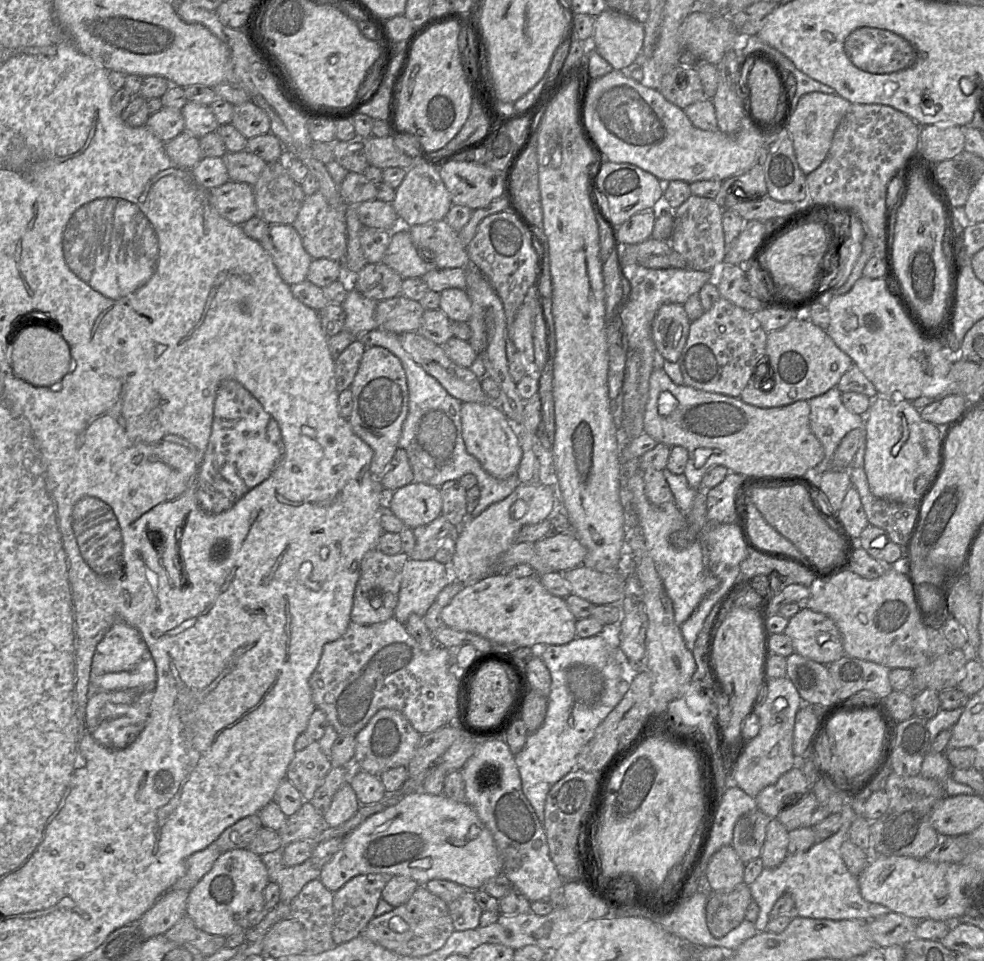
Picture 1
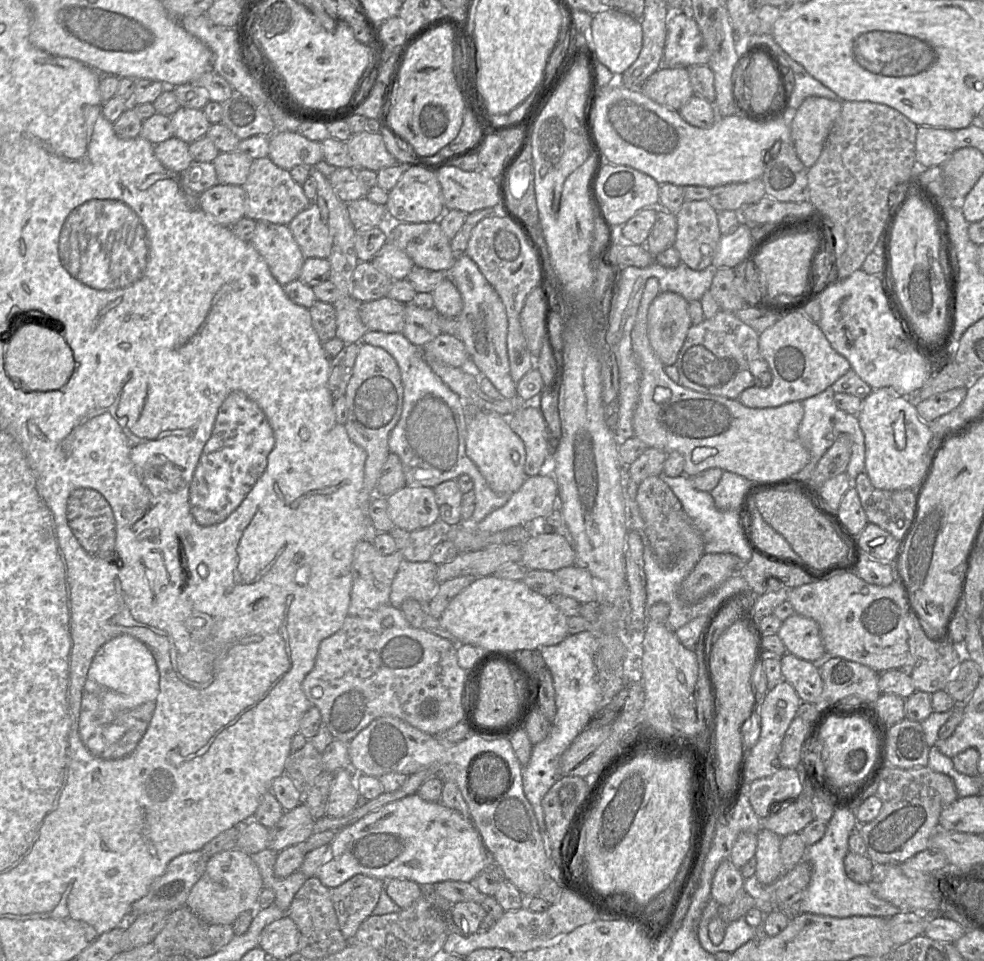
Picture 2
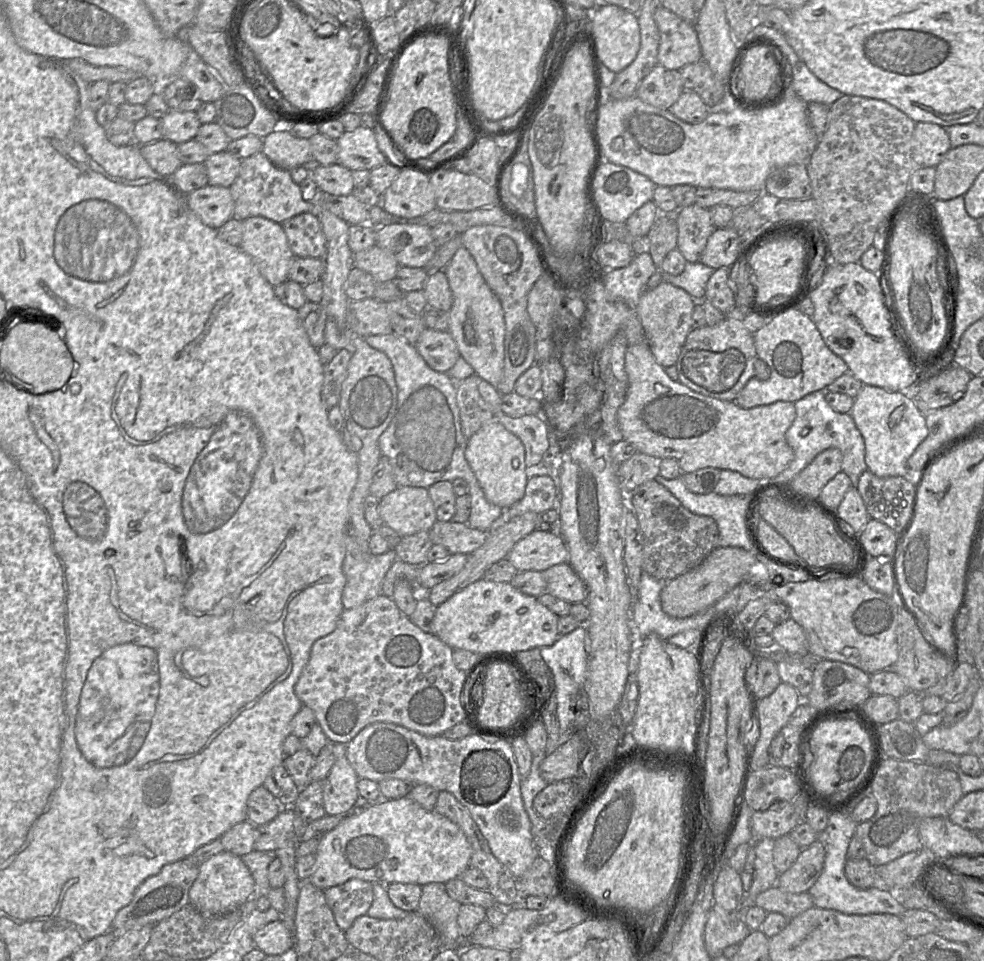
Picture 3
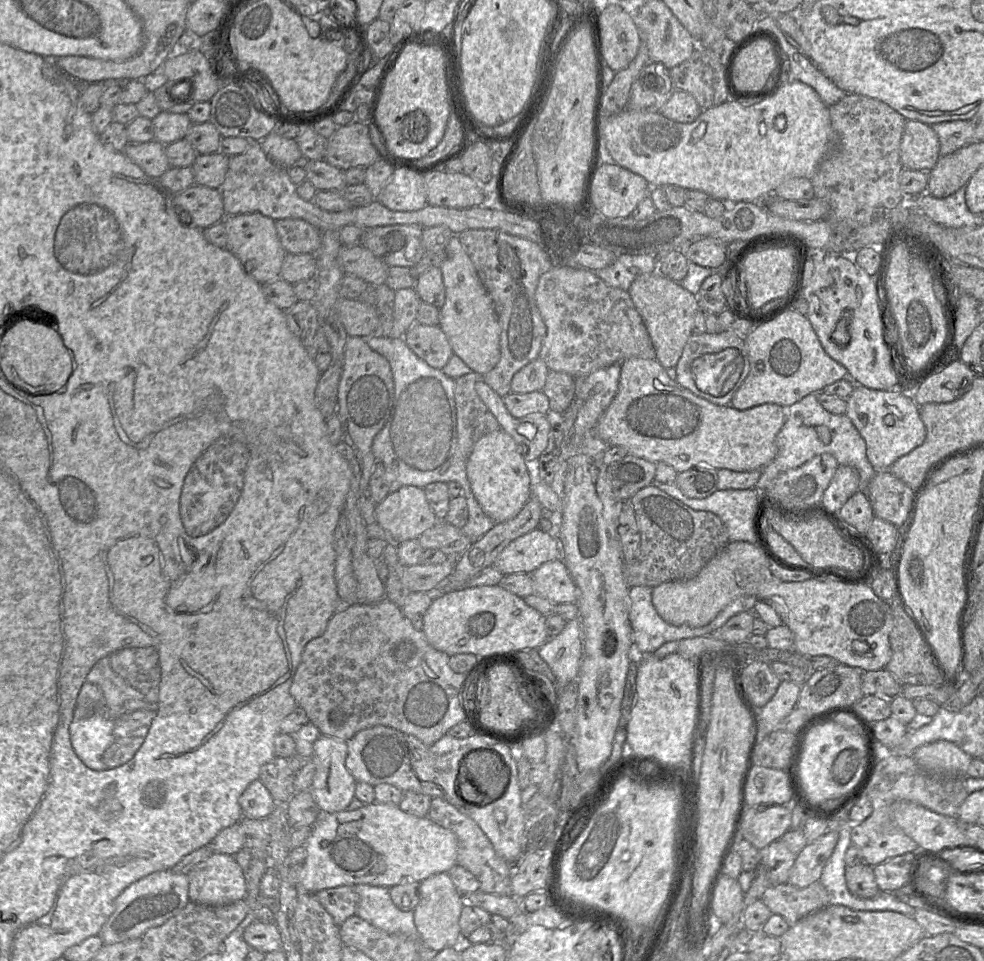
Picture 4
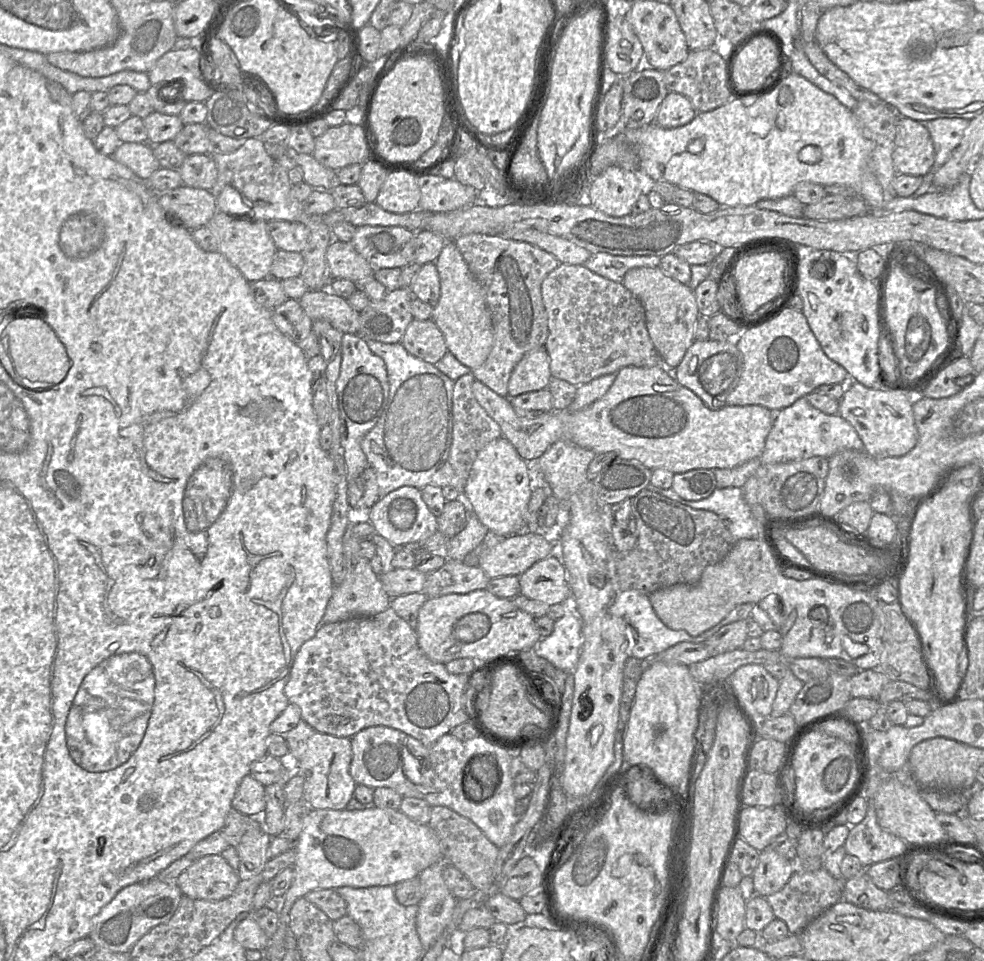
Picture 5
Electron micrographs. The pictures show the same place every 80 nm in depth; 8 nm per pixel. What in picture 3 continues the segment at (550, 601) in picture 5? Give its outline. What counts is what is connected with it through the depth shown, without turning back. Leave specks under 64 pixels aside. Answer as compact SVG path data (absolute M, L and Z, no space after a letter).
M568 563L554 565L541 573L547 584L547 594L569 604L586 602L587 587Z

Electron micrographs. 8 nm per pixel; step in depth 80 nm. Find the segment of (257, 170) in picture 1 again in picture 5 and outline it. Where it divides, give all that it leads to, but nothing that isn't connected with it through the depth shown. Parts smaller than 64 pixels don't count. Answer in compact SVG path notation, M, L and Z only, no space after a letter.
M211 154L189 155L177 170L183 185L206 190L210 190L215 185L218 176Z

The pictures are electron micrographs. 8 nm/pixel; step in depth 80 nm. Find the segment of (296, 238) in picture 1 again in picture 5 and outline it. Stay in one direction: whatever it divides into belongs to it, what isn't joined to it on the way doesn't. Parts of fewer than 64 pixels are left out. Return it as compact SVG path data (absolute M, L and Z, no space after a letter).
M217 211L206 226L217 239L218 251L242 273L248 282L271 277L271 265L278 249L268 232L266 221L235 217Z

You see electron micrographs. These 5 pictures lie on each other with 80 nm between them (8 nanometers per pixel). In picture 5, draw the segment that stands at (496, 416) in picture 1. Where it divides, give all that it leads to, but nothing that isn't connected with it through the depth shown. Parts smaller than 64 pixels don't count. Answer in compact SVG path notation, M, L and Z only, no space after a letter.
M501 436L488 443L478 453L467 478L464 493L469 498L480 522L489 529L490 533L495 534L497 537L507 537L519 533L537 533L543 536L544 532L550 528L550 524L540 527L538 525L538 516L535 523L529 523L527 507L533 489L534 480L529 476L526 461L520 457L511 442Z

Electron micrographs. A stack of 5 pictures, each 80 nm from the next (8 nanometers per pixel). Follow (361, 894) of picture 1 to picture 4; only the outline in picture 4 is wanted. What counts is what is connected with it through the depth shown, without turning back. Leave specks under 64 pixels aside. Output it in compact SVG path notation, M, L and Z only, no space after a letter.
M352 885L323 889L314 893L317 900L340 926L347 918L356 915L359 896Z

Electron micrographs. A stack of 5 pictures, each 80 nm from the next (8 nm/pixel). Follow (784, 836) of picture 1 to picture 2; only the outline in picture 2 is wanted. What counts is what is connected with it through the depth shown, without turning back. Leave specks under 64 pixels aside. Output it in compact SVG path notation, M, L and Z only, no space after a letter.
M766 828L757 833L755 876L763 885L775 882L785 872L780 855L781 840L781 836Z

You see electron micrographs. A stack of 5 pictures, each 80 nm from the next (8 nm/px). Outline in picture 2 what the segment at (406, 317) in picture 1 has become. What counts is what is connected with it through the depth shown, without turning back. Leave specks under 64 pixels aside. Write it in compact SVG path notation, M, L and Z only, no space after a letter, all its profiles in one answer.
M387 297L361 302L359 316L368 331L401 333L405 324L405 304Z

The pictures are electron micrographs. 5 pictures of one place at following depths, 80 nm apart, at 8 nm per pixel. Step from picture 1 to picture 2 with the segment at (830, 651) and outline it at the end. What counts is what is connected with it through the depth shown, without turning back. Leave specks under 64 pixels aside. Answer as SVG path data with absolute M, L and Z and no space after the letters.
M794 613L782 622L777 635L788 653L812 663L827 657L816 621Z

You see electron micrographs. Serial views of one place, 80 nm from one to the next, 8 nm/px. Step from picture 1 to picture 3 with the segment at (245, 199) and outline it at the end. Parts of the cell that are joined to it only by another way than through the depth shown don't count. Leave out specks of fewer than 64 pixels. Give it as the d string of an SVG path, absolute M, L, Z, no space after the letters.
M206 185L187 194L189 208L207 226L217 229L233 217L229 187Z

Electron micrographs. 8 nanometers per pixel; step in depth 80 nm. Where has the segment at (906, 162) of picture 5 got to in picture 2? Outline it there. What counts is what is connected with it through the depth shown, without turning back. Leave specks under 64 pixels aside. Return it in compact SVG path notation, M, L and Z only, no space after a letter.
M918 126L916 135L916 162L918 168L941 166L956 151L954 130Z

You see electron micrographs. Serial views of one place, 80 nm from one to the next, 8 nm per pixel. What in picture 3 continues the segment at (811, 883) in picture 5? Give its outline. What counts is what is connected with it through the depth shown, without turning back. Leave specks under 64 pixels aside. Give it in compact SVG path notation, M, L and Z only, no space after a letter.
M773 886L760 893L754 903L767 913L780 913L788 920L814 907L812 896L806 892L794 894Z

